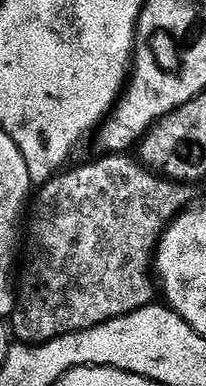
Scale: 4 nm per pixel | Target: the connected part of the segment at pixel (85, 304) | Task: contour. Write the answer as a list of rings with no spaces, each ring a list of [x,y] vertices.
[[[105,154],[102,160],[94,164],[83,164],[79,168],[70,167],[62,171],[51,180],[46,180],[40,185],[41,193],[32,201],[33,221],[27,224],[27,235],[24,237],[23,262],[25,258],[25,269],[21,272],[21,286],[16,289],[16,315],[21,315],[21,328],[29,336],[41,336],[42,341],[51,342],[56,336],[66,336],[72,332],[91,330],[100,324],[106,324],[120,316],[130,316],[132,312],[138,312],[140,308],[147,308],[154,303],[153,288],[155,292],[155,276],[151,269],[155,264],[155,253],[159,234],[164,232],[166,227],[175,217],[181,215],[186,208],[190,207],[190,189],[184,184],[178,184],[166,180],[155,172],[149,171],[144,164],[136,159],[128,160],[130,157],[125,154]]]

